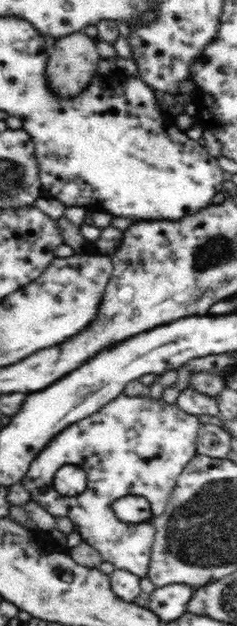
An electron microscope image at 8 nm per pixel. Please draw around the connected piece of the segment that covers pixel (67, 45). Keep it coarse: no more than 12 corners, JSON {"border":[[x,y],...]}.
{"border":[[59,37],[46,65],[49,90],[77,98],[98,73],[95,39]]}

